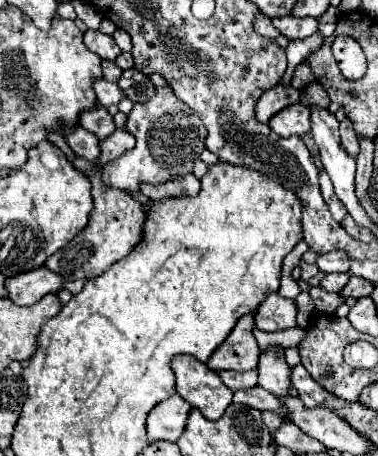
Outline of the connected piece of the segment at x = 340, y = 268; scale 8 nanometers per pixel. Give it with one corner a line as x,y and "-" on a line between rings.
330,251
318,257
316,265
324,273
348,273
350,271
350,259
346,251

